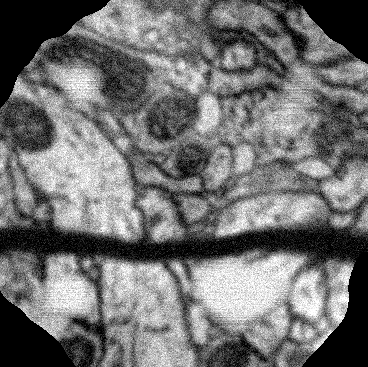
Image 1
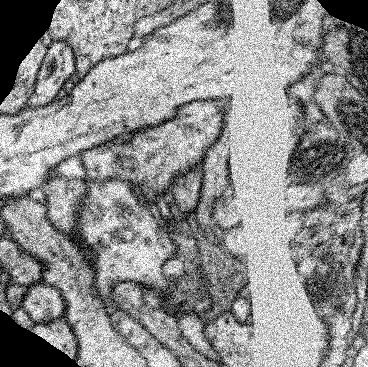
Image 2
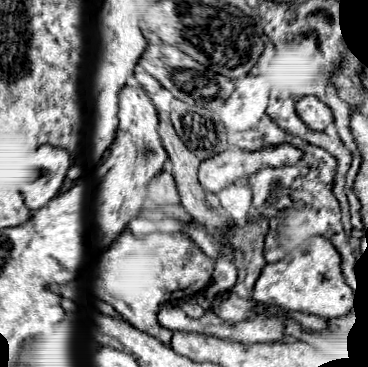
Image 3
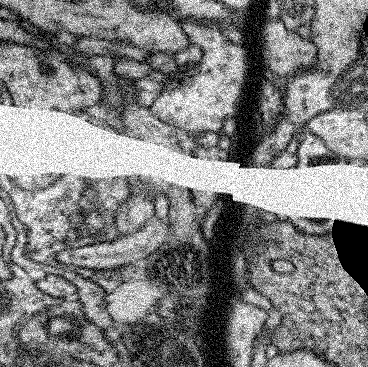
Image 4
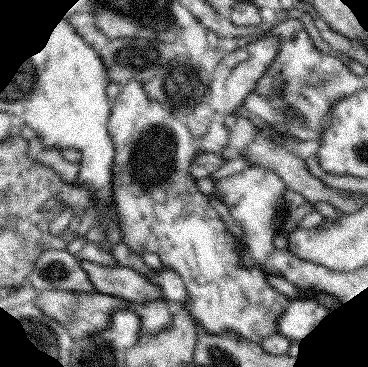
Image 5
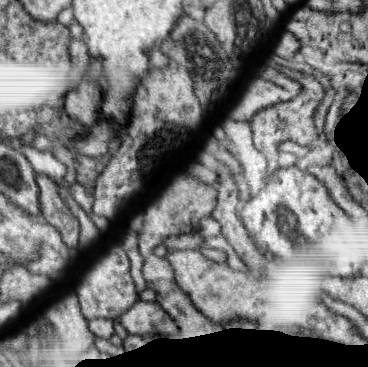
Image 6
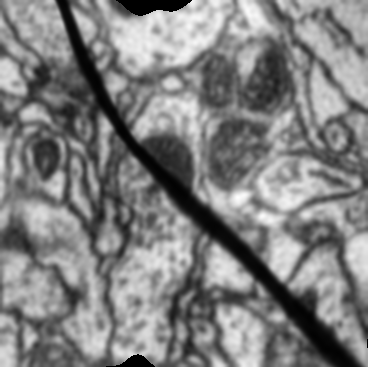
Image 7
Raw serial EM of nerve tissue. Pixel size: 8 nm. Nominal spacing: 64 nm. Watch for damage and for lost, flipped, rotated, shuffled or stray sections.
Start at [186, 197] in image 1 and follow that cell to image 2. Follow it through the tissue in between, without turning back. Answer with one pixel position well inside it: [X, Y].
[187, 195]

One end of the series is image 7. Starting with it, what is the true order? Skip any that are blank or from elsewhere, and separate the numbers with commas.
7, 6, 5, 4, 3, 2, 1

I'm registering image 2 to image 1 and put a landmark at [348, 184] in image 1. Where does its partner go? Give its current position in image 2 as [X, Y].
[229, 340]

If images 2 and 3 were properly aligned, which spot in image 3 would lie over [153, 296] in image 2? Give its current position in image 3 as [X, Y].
[186, 305]

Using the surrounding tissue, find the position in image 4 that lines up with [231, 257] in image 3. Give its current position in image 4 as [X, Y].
[137, 115]

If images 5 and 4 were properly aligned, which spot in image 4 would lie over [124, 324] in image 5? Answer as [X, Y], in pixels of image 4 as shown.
[310, 99]

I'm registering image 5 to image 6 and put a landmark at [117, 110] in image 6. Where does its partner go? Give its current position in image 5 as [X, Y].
[96, 156]

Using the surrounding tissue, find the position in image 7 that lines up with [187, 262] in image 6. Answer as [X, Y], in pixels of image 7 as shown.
[239, 324]

